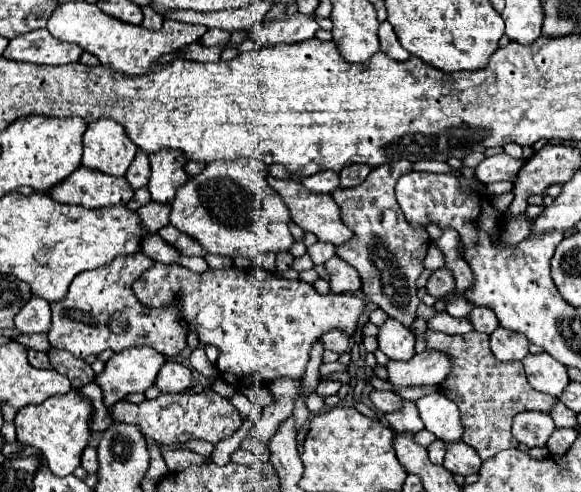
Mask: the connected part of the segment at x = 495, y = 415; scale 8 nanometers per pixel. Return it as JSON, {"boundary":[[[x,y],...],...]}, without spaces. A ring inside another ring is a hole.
{"boundary":[[[427,330],[427,348],[447,352],[453,358],[453,370],[441,384],[441,392],[459,406],[461,422],[465,428],[463,442],[471,446],[481,460],[489,460],[501,450],[518,447],[519,443],[511,434],[511,420],[517,412],[549,412],[549,406],[553,406],[557,400],[555,396],[541,394],[531,388],[521,362],[499,362],[493,358],[489,348],[489,334],[471,330],[463,336],[447,336]]]}

